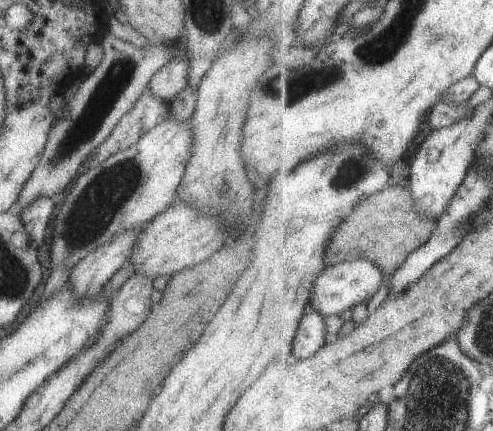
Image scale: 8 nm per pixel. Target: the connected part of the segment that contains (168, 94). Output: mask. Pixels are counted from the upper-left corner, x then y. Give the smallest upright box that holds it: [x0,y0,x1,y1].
[147,57,188,103]

